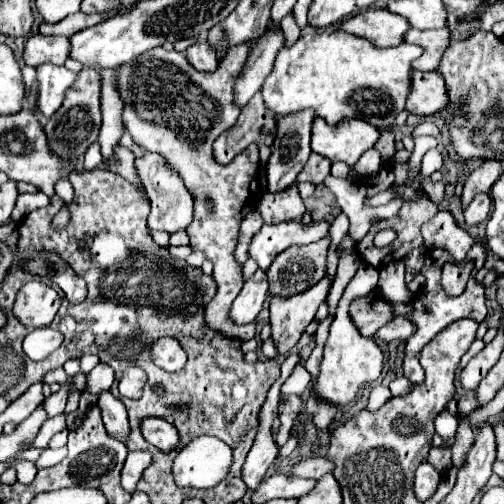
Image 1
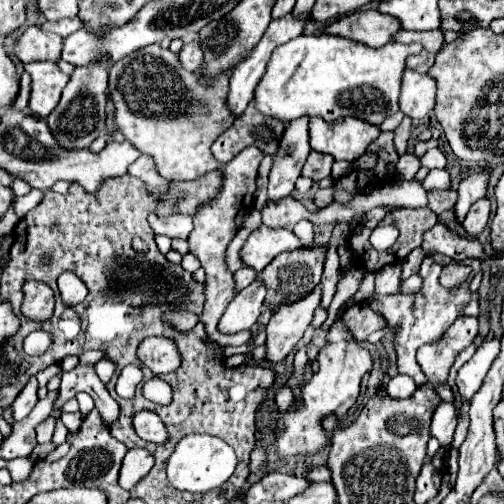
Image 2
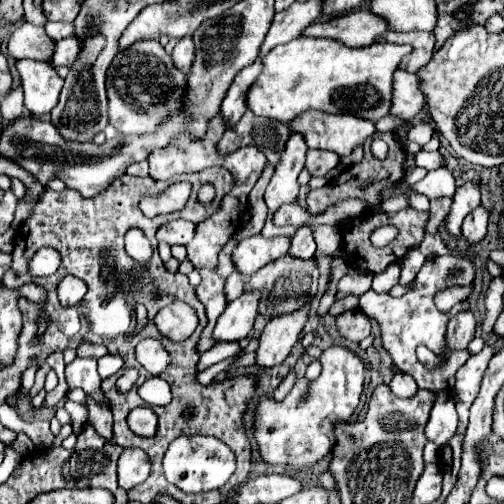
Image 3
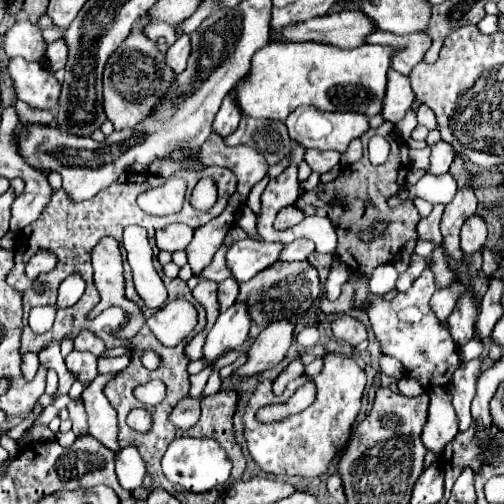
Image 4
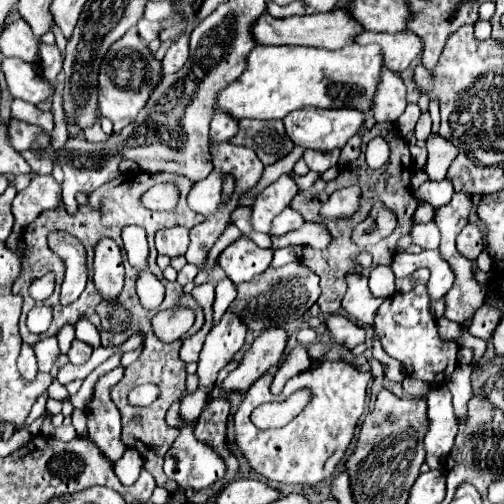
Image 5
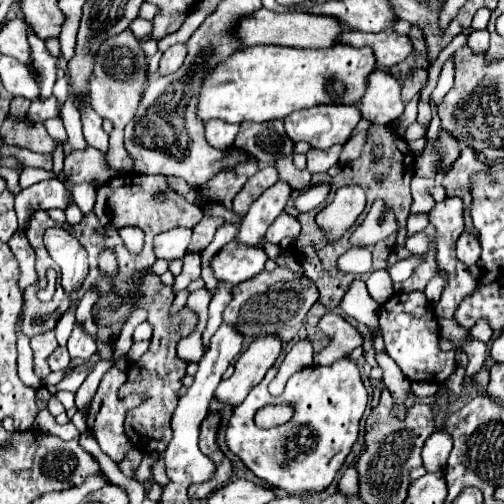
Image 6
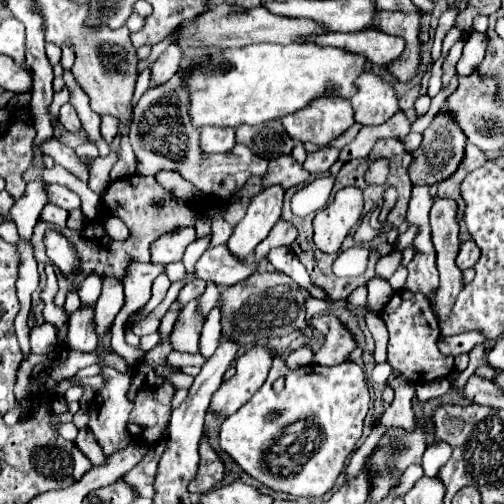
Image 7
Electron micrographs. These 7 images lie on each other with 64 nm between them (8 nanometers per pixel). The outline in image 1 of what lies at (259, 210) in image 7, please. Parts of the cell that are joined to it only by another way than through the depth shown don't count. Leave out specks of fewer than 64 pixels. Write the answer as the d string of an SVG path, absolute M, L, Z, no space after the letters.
M302 110L298 114L278 118L278 132L270 162L266 166L268 192L282 192L296 182L298 172L304 168L310 156L312 120L312 110Z

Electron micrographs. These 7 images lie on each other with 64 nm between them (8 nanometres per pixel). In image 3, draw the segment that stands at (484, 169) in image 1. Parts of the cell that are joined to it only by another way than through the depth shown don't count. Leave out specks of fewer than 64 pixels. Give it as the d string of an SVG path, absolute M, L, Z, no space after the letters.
M466 182L462 184L456 194L454 194L454 202L452 202L452 208L446 216L446 232L452 236L452 238L458 238L460 236L460 224L462 220L474 210L480 206L480 188L474 184L474 182Z

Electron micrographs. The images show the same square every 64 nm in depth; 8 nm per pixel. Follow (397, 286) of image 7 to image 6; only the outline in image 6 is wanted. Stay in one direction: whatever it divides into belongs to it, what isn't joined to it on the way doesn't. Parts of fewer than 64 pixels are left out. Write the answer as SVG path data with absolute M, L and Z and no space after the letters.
M414 256L414 258L404 258L404 260L400 260L398 264L394 264L394 266L390 268L390 278L392 278L392 282L394 282L394 284L404 282L404 280L410 276L410 272L416 268L418 260L422 260L422 258L420 258L420 256Z

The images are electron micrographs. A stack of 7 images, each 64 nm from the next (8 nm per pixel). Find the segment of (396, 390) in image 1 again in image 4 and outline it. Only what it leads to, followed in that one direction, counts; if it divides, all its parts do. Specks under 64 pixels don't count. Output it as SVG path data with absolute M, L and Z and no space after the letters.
M404 376L402 380L398 380L398 390L404 394L404 396L420 396L426 392L424 386L420 386L414 378L410 376Z

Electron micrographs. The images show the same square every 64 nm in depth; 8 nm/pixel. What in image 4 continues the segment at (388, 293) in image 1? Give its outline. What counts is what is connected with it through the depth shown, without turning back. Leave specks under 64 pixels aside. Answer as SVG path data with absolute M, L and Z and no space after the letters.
M385 264L377 267L369 281L370 291L379 296L394 290L394 284L398 280L398 272L392 264Z

